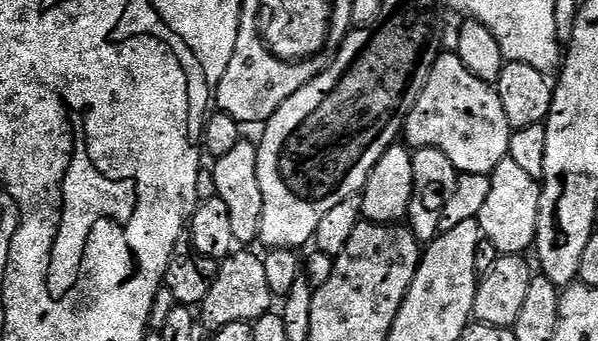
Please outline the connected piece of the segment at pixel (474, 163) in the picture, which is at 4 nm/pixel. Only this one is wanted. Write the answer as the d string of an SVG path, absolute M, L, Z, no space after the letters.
M445 51L433 64L431 75L409 113L403 130L406 146L438 149L453 160L458 174L492 174L499 162L510 156L511 126L503 111L501 96L490 82L480 81L456 52Z

